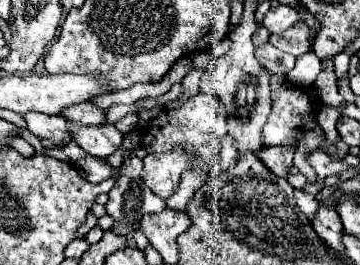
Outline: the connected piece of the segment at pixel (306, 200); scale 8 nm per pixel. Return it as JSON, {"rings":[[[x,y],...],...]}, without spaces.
{"rings":[[[297,188],[297,190],[295,190],[295,200],[297,200],[297,206],[299,206],[301,210],[305,210],[305,214],[307,214],[309,218],[313,218],[313,214],[315,214],[315,210],[317,210],[317,200],[315,200],[315,196],[311,196],[311,194],[305,192],[303,188]]]}

